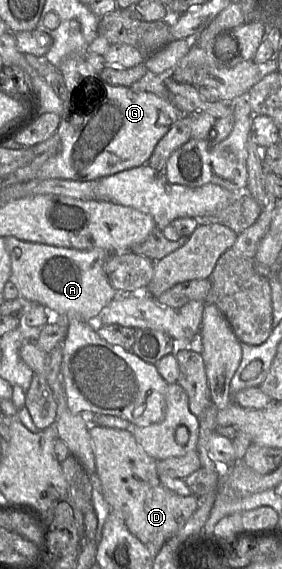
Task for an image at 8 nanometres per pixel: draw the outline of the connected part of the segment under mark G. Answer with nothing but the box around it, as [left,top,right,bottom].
[34,84,180,181]

